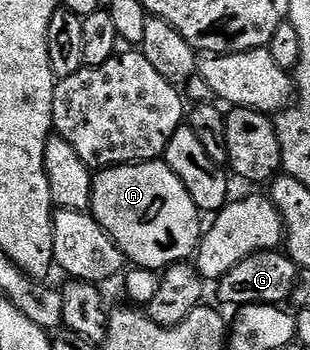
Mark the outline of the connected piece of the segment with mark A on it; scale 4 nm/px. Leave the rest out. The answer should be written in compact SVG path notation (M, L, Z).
M164 160L96 171L91 213L134 267L156 272L192 259L201 243L202 211Z

